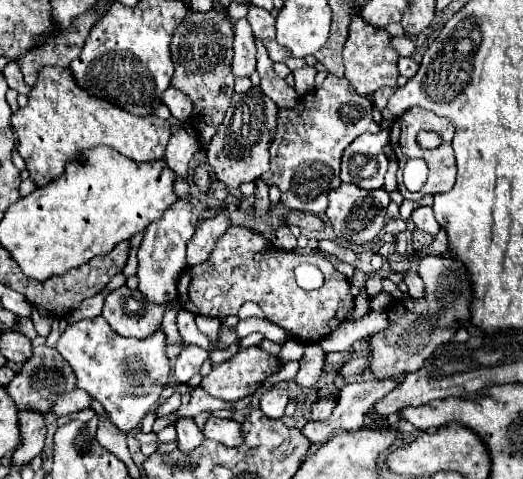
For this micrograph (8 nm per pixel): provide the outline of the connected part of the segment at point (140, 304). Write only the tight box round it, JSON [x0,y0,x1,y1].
[102,285,180,339]

